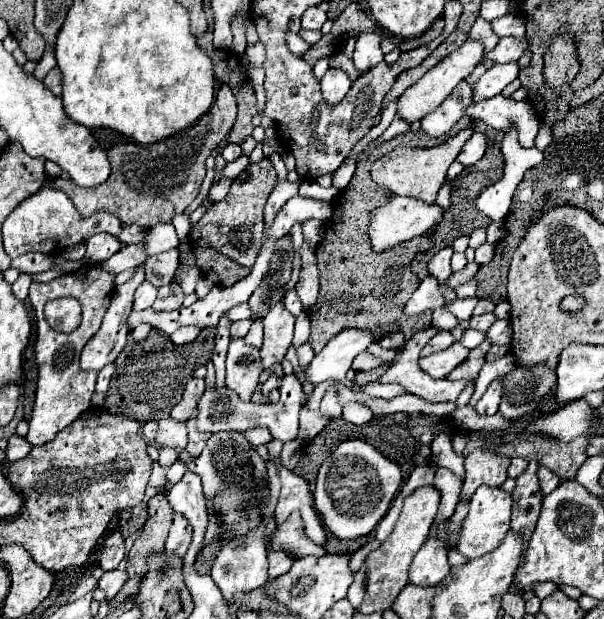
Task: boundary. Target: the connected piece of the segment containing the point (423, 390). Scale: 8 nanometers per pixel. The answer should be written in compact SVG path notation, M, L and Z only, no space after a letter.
M429 327L407 339L399 359L379 377L379 383L399 383L407 389L407 393L423 397L429 403L455 401L467 381L449 381L449 379L435 381L427 373L423 373L421 367L417 365L417 347L425 347L435 333L437 329Z

